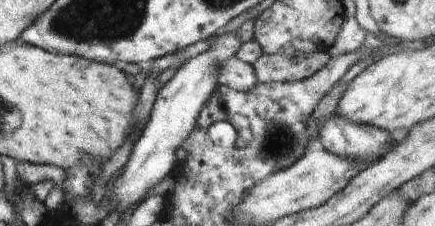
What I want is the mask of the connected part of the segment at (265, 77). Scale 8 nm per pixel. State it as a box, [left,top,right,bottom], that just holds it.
[252,52,331,83]

